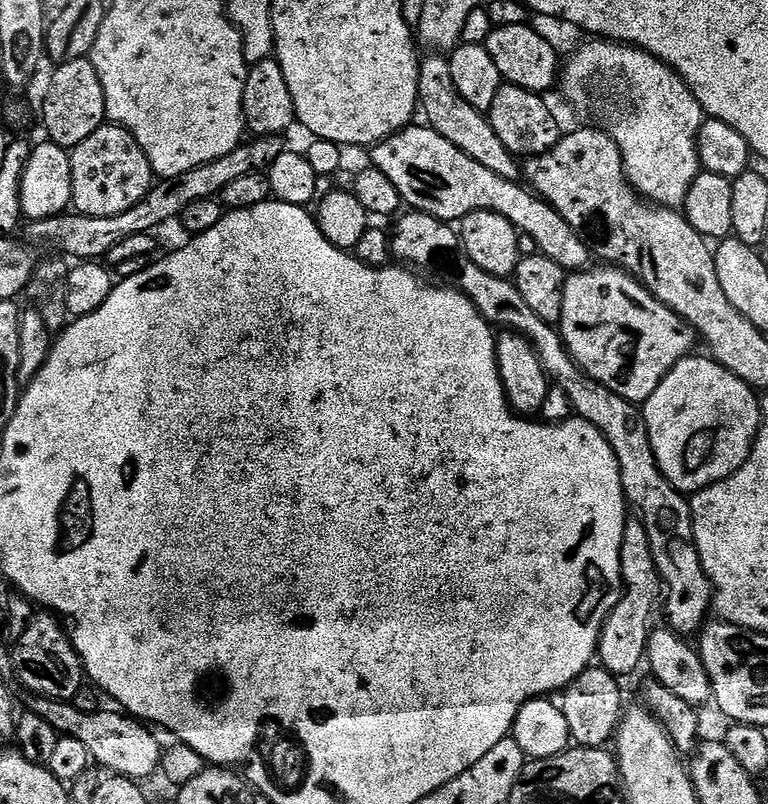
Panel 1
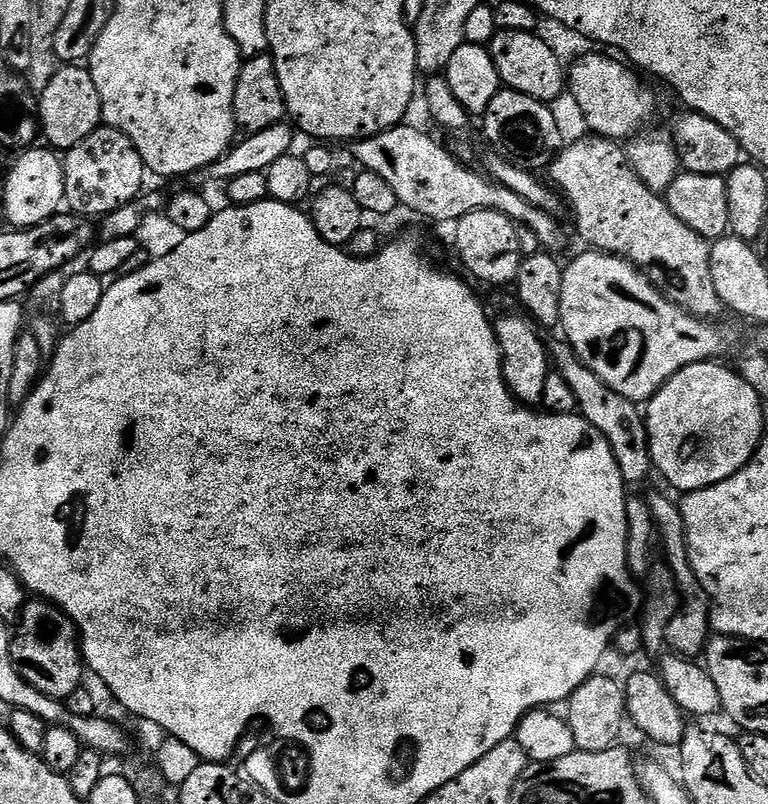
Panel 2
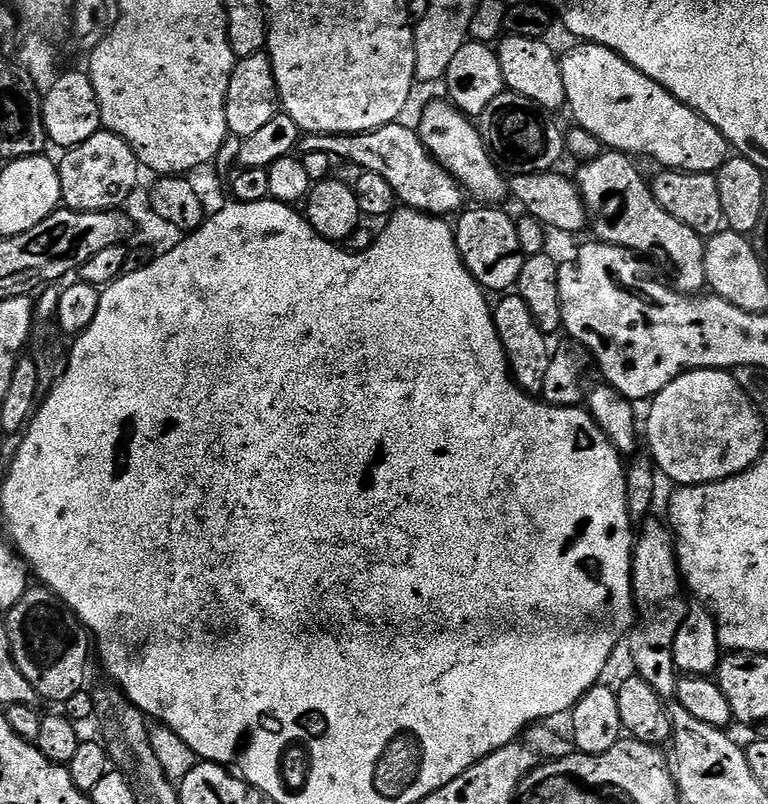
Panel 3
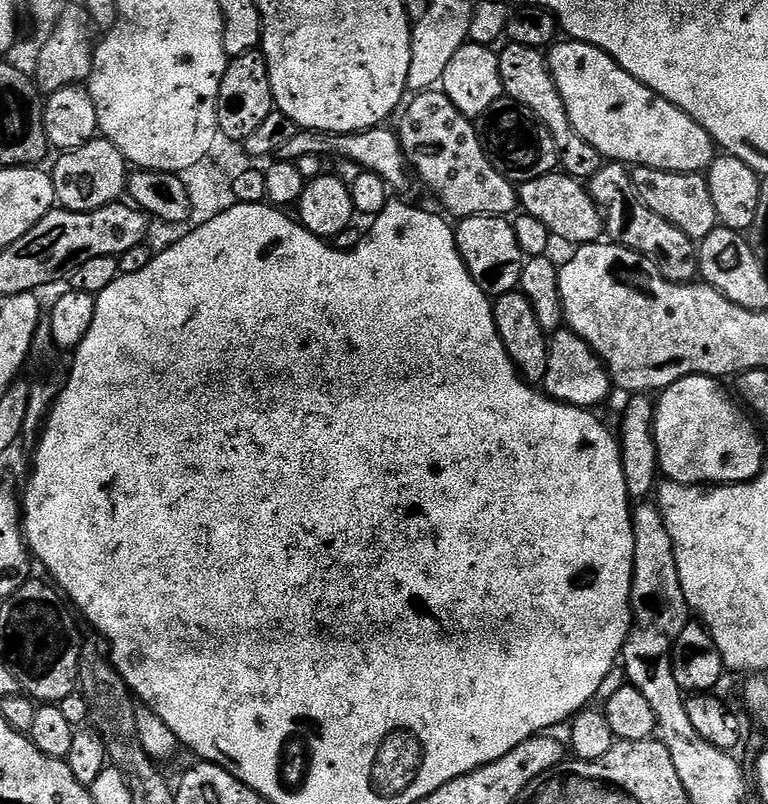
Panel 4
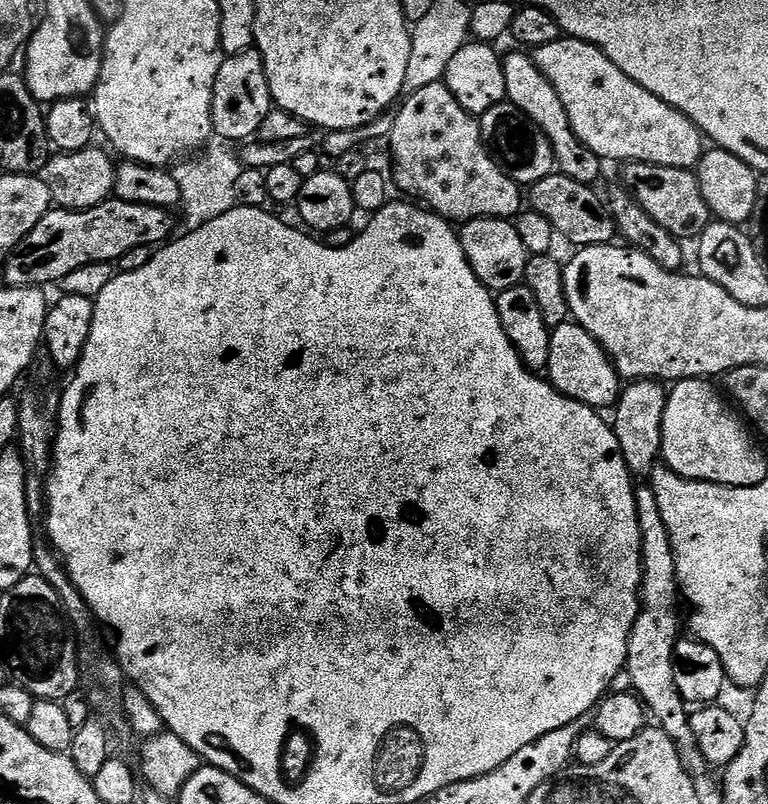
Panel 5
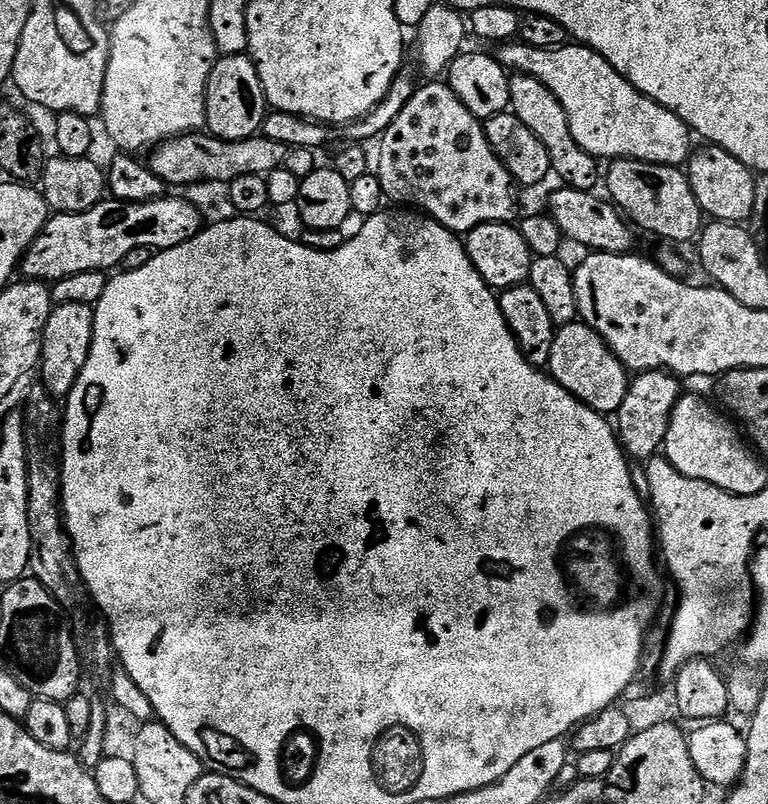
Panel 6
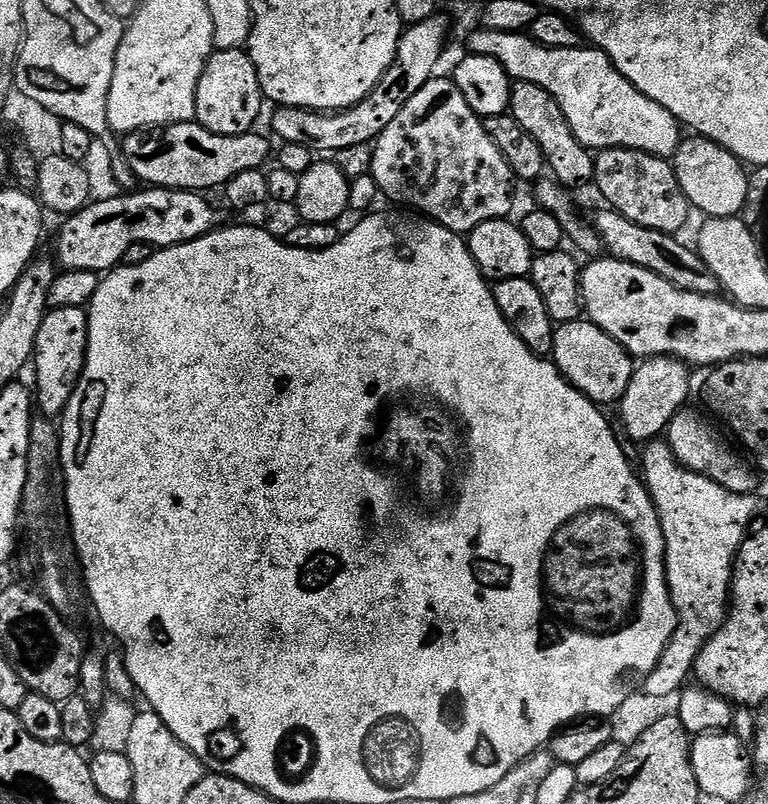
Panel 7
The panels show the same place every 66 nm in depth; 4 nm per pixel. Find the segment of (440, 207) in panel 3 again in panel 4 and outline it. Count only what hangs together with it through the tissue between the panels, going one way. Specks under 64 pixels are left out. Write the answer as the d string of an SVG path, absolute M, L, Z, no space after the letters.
M388 126L368 128L364 132L346 132L343 134L300 130L297 131L294 138L290 138L290 142L286 142L286 146L282 146L278 156L281 160L293 162L301 160L303 156L323 156L358 162L358 166L362 166L365 172L378 174L393 189L406 187L408 176L410 177L408 157L404 154L404 147L400 144L399 135L393 129L391 132Z

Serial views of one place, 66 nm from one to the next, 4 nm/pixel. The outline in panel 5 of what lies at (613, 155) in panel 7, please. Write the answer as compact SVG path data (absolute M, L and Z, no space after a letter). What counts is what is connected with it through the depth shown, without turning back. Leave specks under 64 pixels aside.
M625 163L623 187L632 195L658 226L675 236L681 242L695 241L706 230L713 219L711 210L706 206L706 198L702 198L700 183L695 171L687 168L667 168L657 164Z

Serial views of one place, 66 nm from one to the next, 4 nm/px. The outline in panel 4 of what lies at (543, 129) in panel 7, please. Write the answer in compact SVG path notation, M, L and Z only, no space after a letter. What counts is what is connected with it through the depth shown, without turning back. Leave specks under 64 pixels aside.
M505 43L498 52L500 58L500 73L502 74L502 86L507 99L522 102L522 106L530 106L538 118L554 134L554 142L558 142L560 151L560 168L573 179L581 182L591 181L594 174L604 167L606 161L603 154L594 150L578 130L570 122L570 114L566 114L566 102L562 102L562 94L558 94L558 86L548 69L548 57L541 49L530 46Z

